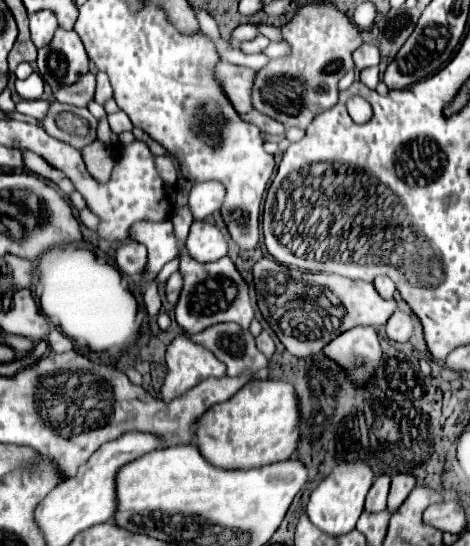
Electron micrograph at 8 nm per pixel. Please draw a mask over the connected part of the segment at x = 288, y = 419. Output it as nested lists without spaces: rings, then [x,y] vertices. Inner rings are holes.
[[[252,379],[248,381],[236,395],[232,395],[228,401],[212,405],[194,425],[196,433],[196,447],[204,455],[204,459],[220,469],[252,469],[252,467],[262,467],[268,463],[284,461],[290,457],[290,453],[296,451],[300,433],[296,431],[298,425],[298,399],[296,391],[290,383],[286,381],[274,381],[274,379]]]

